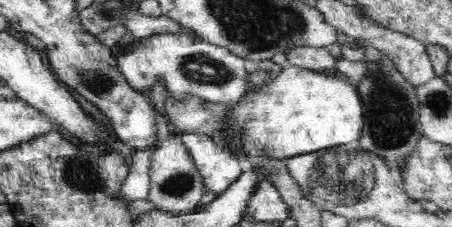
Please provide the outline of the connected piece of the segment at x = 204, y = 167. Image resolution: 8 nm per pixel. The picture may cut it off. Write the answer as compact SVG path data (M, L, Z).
M179 133L196 168L205 193L223 194L243 174L236 159L231 158L215 136Z

